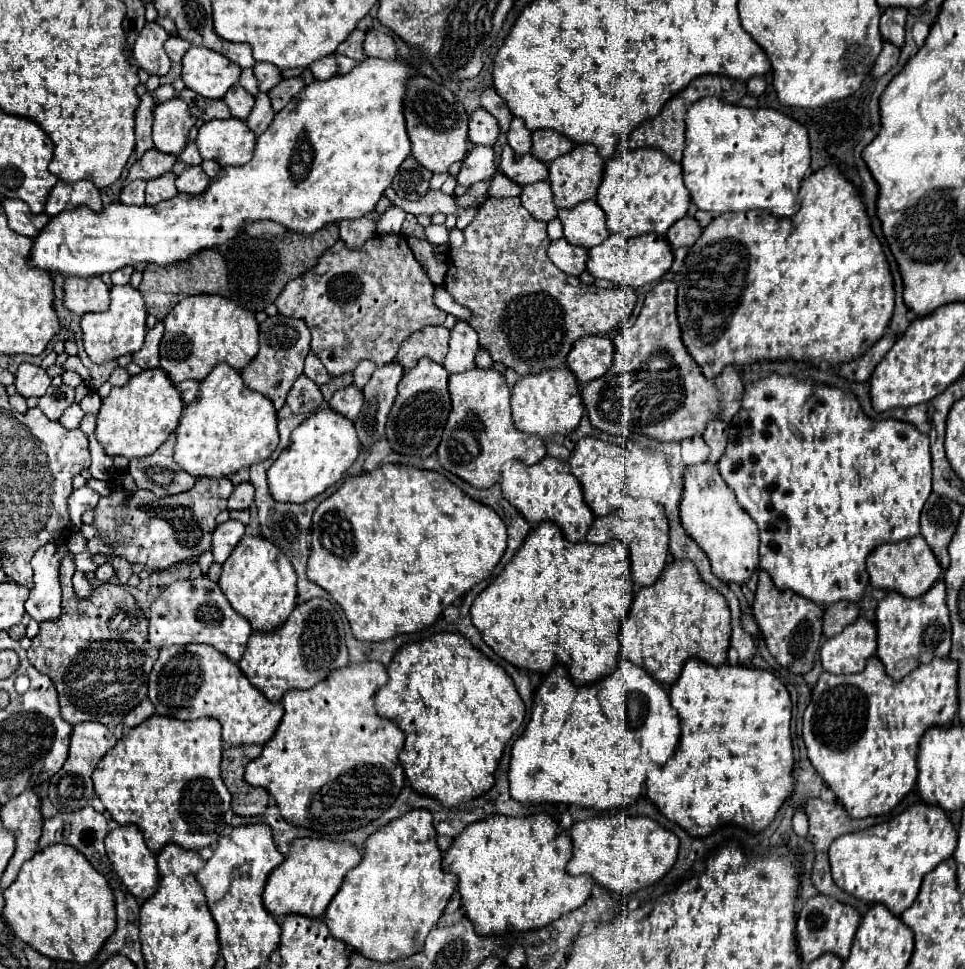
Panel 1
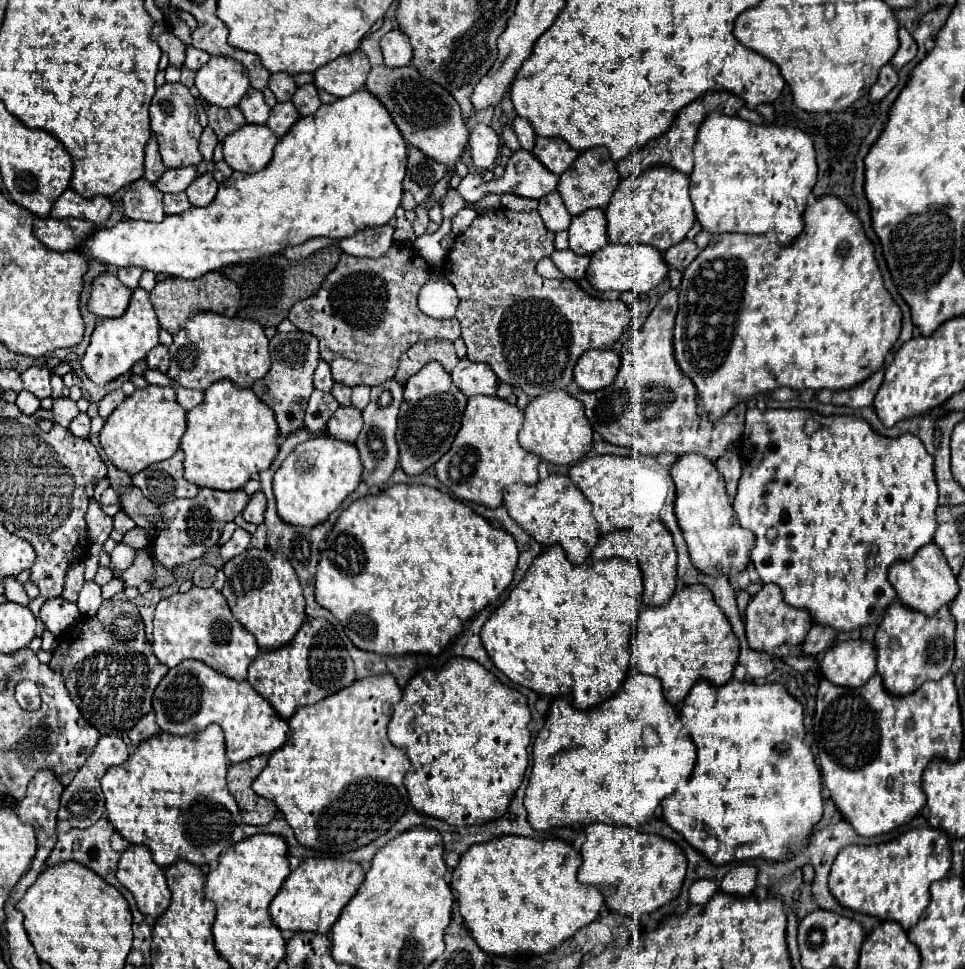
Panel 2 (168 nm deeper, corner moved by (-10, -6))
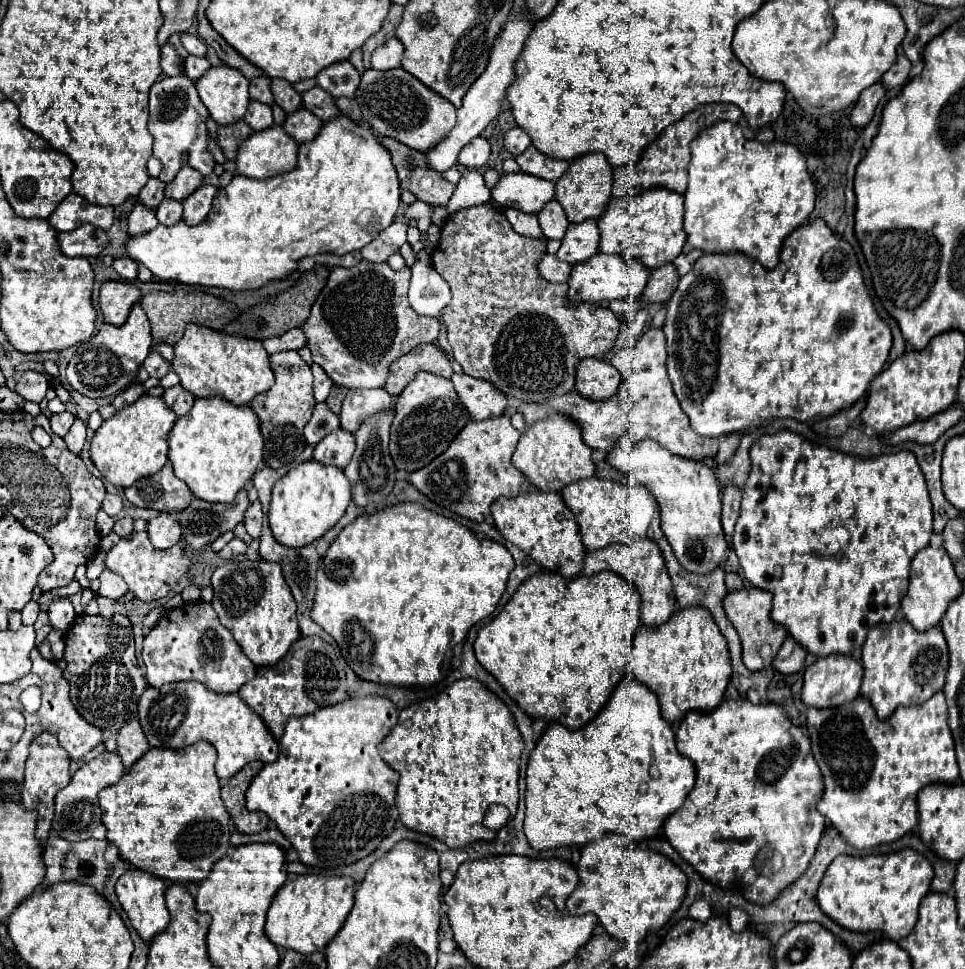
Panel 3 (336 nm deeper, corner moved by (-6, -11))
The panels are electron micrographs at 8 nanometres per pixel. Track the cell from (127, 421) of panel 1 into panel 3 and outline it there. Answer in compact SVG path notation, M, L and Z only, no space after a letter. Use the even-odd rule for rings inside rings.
M143 394L131 406L115 412L105 420L91 440L91 458L99 472L119 488L135 484L139 478L159 472L167 464L167 436L175 424L177 416L167 408L163 398Z

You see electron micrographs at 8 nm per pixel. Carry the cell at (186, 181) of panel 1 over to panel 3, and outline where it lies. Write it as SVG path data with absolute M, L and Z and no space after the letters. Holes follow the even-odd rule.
M201 186L191 196L187 196L183 200L183 208L185 208L183 220L187 224L201 222L209 214L209 208L211 208L211 202L213 202L215 194L217 194L215 186Z

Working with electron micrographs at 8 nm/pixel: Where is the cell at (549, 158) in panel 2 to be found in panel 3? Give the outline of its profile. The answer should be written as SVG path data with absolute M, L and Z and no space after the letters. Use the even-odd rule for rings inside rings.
M535 146L527 148L527 152L519 154L515 160L523 172L527 172L531 176L539 176L543 180L551 180L551 182L559 180L559 176L569 168L567 160L559 160L559 158L541 154Z

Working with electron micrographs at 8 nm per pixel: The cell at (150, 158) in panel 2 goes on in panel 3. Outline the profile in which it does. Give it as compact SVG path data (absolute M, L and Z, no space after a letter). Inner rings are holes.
M149 178L139 196L143 204L147 204L149 208L157 208L163 200L163 190L165 190L165 184L159 178Z

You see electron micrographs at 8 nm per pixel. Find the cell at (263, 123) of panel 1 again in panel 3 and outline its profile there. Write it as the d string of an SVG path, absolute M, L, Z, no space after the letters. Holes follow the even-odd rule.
M299 108L291 114L287 114L285 122L283 122L283 130L295 138L297 142L307 142L311 138L315 138L315 132L321 128L321 120L317 116L313 116L311 112L307 112L305 108Z

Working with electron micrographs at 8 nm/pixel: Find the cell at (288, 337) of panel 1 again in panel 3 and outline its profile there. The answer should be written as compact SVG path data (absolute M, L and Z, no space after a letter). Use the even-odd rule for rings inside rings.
M283 350L283 352L277 352L277 354L271 354L271 370L275 374L275 384L267 390L267 392L261 392L259 396L255 396L251 400L251 410L259 416L261 420L261 434L265 438L265 462L267 466L271 468L281 468L281 466L287 466L291 462L295 462L295 458L303 452L305 448L305 440L303 440L303 426L307 424L307 420L311 418L311 410L315 406L315 398L313 398L313 390L311 390L311 384L313 384L313 374L309 370L309 364L299 356L297 350Z

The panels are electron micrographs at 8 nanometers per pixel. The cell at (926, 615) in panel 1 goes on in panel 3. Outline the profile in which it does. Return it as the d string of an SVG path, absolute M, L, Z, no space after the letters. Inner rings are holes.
M893 620L889 624L881 622L871 628L863 644L861 662L865 668L861 696L869 698L877 716L885 720L893 714L897 706L923 704L929 696L943 688L949 666L949 652L939 626L931 626L925 632L917 632L907 620Z

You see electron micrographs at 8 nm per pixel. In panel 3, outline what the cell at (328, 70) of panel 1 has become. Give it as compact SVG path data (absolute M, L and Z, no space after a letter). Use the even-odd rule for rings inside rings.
M349 60L331 64L323 72L319 72L315 78L317 78L317 86L323 88L325 92L329 92L333 98L337 98L337 96L353 98L355 90L359 88L359 82L361 82L361 74Z

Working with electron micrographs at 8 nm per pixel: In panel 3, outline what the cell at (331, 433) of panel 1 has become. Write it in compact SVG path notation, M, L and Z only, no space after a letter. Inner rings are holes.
M315 458L305 460L291 468L277 484L273 486L271 508L269 508L269 526L273 536L289 548L301 548L321 538L329 528L333 528L339 518L345 514L351 502L351 484L337 466L325 466Z

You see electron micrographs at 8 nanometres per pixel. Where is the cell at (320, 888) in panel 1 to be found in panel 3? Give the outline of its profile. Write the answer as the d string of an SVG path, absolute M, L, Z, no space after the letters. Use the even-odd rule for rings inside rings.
M301 874L295 880L283 884L269 910L265 922L265 934L275 946L291 948L295 952L317 952L325 950L331 938L343 926L347 914L353 908L355 880L349 876L323 876L323 874Z

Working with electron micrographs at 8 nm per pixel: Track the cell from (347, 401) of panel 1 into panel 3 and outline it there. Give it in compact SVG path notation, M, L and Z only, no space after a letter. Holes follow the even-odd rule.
M339 428L331 434L327 434L313 452L313 458L321 464L333 464L339 468L345 468L355 452L355 438L351 432Z

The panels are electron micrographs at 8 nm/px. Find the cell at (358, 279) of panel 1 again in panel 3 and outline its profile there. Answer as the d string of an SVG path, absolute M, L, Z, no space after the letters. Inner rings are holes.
M361 260L357 266L351 268L337 266L331 270L327 286L321 290L311 308L311 316L299 328L307 338L313 362L319 364L335 384L345 388L383 388L393 360L411 352L411 348L415 348L417 344L437 342L441 334L441 322L417 316L417 312L409 306L407 300L409 278L411 278L409 268L391 270L387 262L371 264L367 260Z

